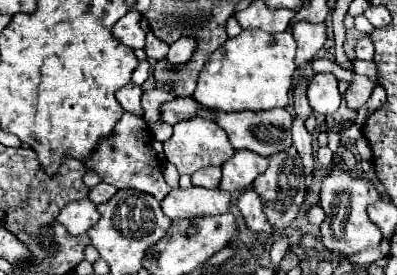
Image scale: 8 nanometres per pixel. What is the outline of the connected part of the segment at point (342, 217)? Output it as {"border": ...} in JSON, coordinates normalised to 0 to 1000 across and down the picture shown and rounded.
{"border":[[[844,615],[819,658],[809,687],[809,753],[819,767],[819,804],[809,811],[809,876],[814,898],[859,942],[874,942],[924,898],[950,898],[960,884],[960,840],[924,789],[924,745],[950,738],[955,702],[940,665],[924,651],[894,651],[869,615]]]}

